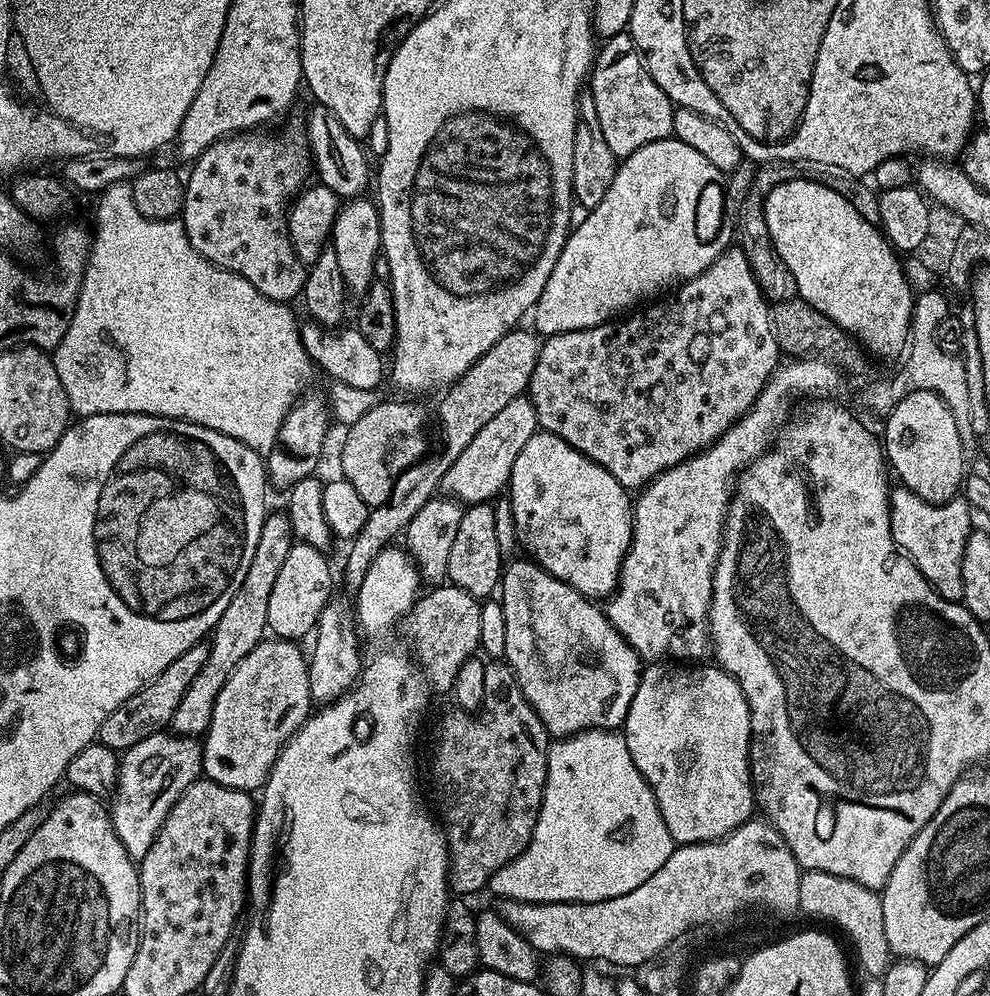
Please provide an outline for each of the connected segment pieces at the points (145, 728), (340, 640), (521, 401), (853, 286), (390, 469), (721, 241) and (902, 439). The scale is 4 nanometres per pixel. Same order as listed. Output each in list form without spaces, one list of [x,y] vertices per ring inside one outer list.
[[[204,642],[195,644],[193,648],[186,650],[186,654],[178,654],[178,658],[174,658],[174,662],[170,662],[170,666],[166,666],[166,670],[158,674],[158,678],[142,686],[138,694],[126,698],[126,702],[122,702],[122,706],[118,706],[118,710],[111,712],[106,722],[102,722],[98,733],[99,743],[114,749],[117,754],[123,754],[129,748],[138,746],[142,738],[150,738],[156,732],[165,731],[172,723],[174,710],[178,710],[178,702],[182,702],[182,694],[186,694],[186,689],[190,682],[194,682],[198,670],[206,666],[207,657],[208,644]]]
[[[340,594],[328,599],[328,605],[322,610],[314,629],[316,641],[312,644],[312,652],[307,657],[308,677],[310,678],[310,694],[317,705],[332,704],[339,696],[345,696],[356,687],[360,679],[362,655],[360,644],[356,641],[358,624],[354,619],[354,604]]]
[[[527,395],[514,398],[514,402],[507,404],[499,414],[494,414],[494,418],[490,418],[490,422],[486,422],[486,426],[474,434],[470,446],[458,454],[458,462],[446,470],[446,478],[442,478],[440,483],[441,489],[464,506],[495,501],[503,493],[500,491],[509,487],[518,450],[530,442],[537,430],[536,411],[532,401]]]
[[[805,179],[774,186],[764,197],[764,214],[774,246],[790,274],[794,274],[794,282],[798,282],[799,299],[832,319],[869,353],[892,356],[900,347],[900,351],[905,347],[912,320],[914,289],[908,283],[901,257],[877,225],[858,214],[851,202],[829,186]]]
[[[381,399],[358,422],[347,425],[344,445],[340,448],[339,475],[358,490],[369,509],[382,506],[394,490],[398,474],[419,462],[425,455],[424,412],[408,400]]]
[[[675,138],[650,142],[646,146],[642,146],[642,150],[634,150],[634,154],[623,157],[616,165],[614,182],[610,182],[610,190],[606,190],[602,202],[598,202],[598,206],[587,209],[585,216],[588,217],[581,224],[579,221],[572,231],[568,233],[566,246],[562,250],[562,254],[558,254],[558,262],[554,262],[554,270],[550,270],[550,278],[546,278],[546,286],[536,303],[534,309],[534,317],[536,316],[535,331],[541,337],[547,338],[557,336],[563,332],[573,332],[583,328],[593,328],[599,324],[607,324],[613,318],[619,317],[621,314],[659,297],[656,296],[659,292],[664,292],[667,288],[669,290],[675,289],[683,284],[684,281],[693,280],[698,274],[702,274],[702,270],[706,270],[711,266],[730,244],[730,240],[727,240],[720,232],[704,232],[711,226],[712,219],[716,216],[716,211],[724,204],[724,188],[720,185],[723,180],[726,180],[725,173],[720,172],[718,166],[714,166],[714,162],[709,162],[704,155],[698,154],[698,150],[686,146],[686,142]]]
[[[906,394],[892,408],[882,427],[882,447],[891,471],[901,485],[931,504],[957,499],[964,487],[966,453],[951,408],[938,394]]]

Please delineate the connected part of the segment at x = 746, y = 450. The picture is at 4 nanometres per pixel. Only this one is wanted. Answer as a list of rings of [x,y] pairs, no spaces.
[[[792,358],[787,362],[781,363],[776,371],[772,373],[772,377],[766,382],[766,386],[762,390],[762,394],[758,394],[758,398],[754,402],[754,406],[742,417],[738,422],[734,422],[734,426],[730,426],[730,430],[726,430],[726,434],[722,434],[708,448],[697,452],[695,456],[686,458],[678,466],[668,468],[662,474],[658,474],[652,481],[645,484],[642,491],[635,497],[634,507],[632,510],[632,544],[628,547],[628,553],[624,556],[624,561],[620,567],[620,581],[616,584],[616,591],[606,600],[606,611],[608,621],[614,626],[614,630],[618,630],[618,634],[622,634],[622,638],[630,647],[640,655],[641,661],[644,662],[664,662],[671,658],[676,662],[696,662],[700,655],[710,648],[710,629],[708,626],[708,611],[712,609],[712,575],[716,569],[716,559],[720,553],[720,543],[724,537],[724,515],[728,513],[728,503],[732,500],[732,494],[736,486],[736,478],[758,457],[767,452],[771,448],[772,443],[776,441],[778,429],[789,419],[790,413],[793,411],[792,399],[799,392],[813,392],[811,395],[816,398],[828,398],[840,388],[841,369],[835,364],[824,358]]]

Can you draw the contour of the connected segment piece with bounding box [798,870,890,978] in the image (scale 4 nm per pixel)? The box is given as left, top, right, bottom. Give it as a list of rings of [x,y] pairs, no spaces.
[[[801,871],[798,886],[801,913],[816,920],[829,920],[837,924],[852,939],[860,964],[873,978],[884,975],[890,963],[890,953],[886,942],[886,926],[882,926],[882,902],[875,891],[850,878],[838,878],[825,872]]]

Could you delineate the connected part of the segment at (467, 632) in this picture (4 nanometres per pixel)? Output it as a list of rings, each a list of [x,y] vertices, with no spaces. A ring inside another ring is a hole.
[[[450,582],[441,583],[428,591],[425,591],[408,611],[402,621],[402,629],[404,628],[409,642],[412,643],[411,651],[415,659],[428,677],[431,691],[448,694],[454,686],[454,678],[458,678],[458,670],[462,670],[462,662],[477,655],[480,647],[478,630],[481,601]]]

